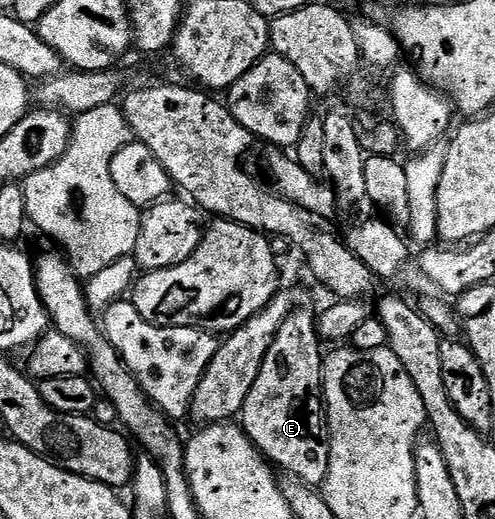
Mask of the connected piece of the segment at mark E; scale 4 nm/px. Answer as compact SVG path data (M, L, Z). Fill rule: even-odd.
M294 307L289 317L279 326L271 346L267 350L267 358L263 358L263 366L259 370L259 378L255 378L255 386L251 386L251 394L247 394L247 402L243 402L239 423L249 435L249 441L256 446L258 452L270 465L282 468L292 479L310 486L324 485L329 473L329 421L323 399L323 341L317 334L318 317L313 316L309 308Z

